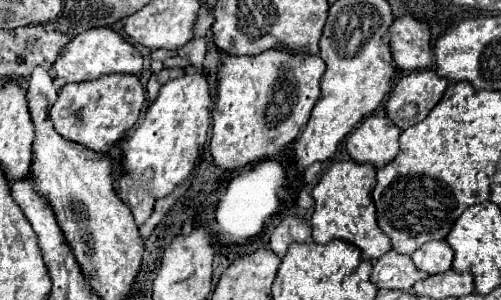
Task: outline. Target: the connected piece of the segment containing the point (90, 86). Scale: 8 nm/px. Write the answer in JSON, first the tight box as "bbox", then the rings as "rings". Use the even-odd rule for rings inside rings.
{"bbox":[50,76,144,154],"rings":[[[102,76],[100,80],[92,82],[66,84],[50,110],[50,118],[62,138],[78,142],[94,152],[106,154],[118,140],[122,140],[134,128],[142,104],[144,90],[138,76]]]}

